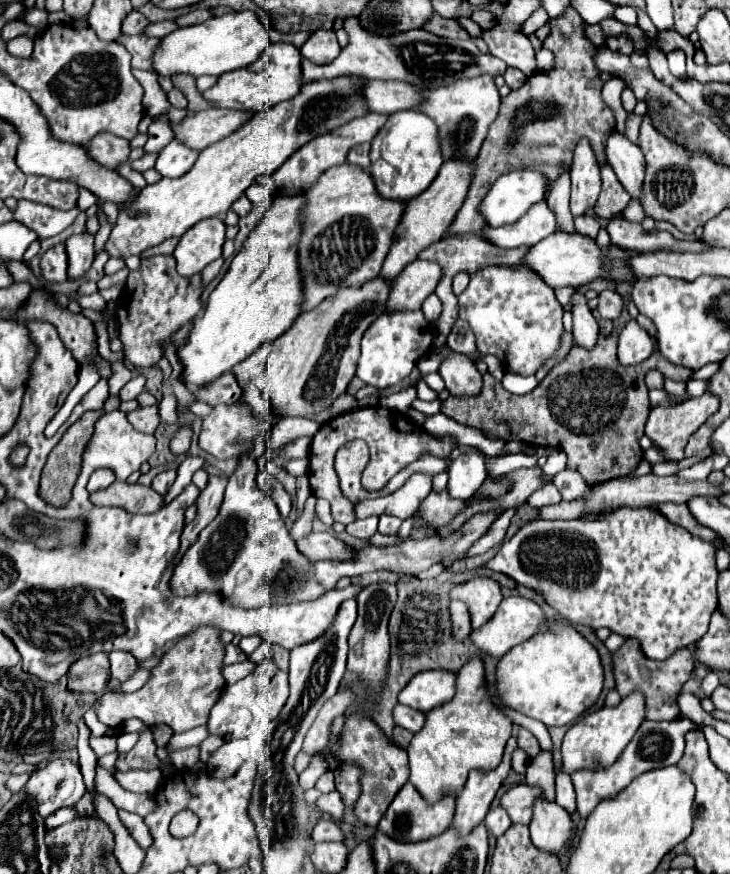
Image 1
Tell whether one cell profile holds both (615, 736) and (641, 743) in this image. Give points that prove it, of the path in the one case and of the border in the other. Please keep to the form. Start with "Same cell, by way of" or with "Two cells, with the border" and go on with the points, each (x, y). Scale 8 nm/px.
Two cells, with the border (574, 772), (583, 769), (597, 770), (598, 768), (611, 766), (622, 755), (624, 748), (634, 737), (636, 730), (638, 730), (640, 724), (645, 719)

